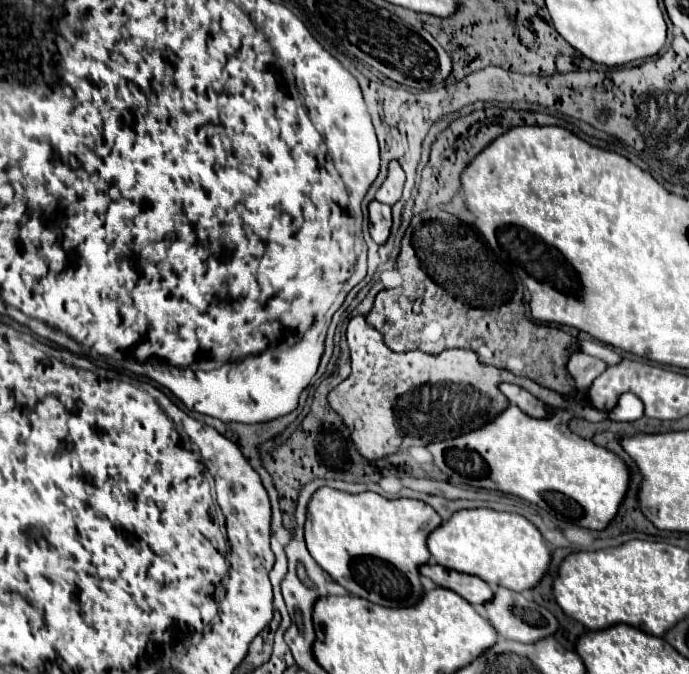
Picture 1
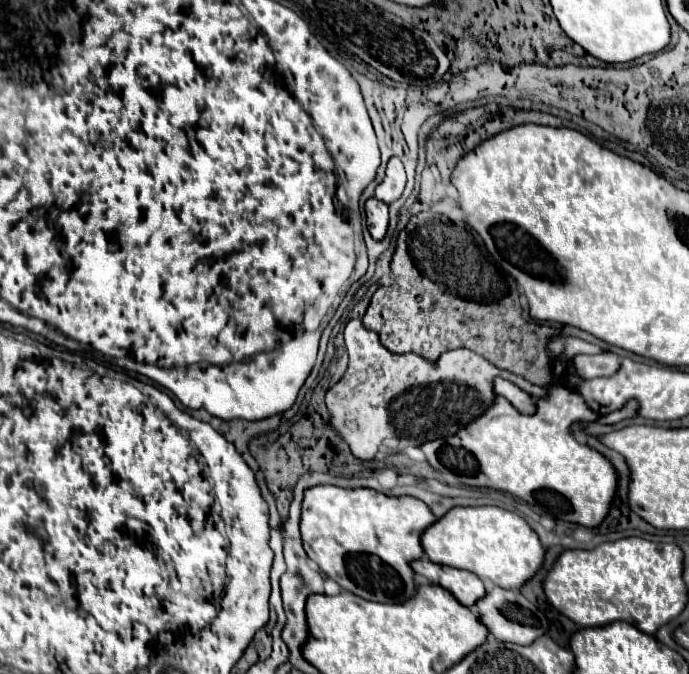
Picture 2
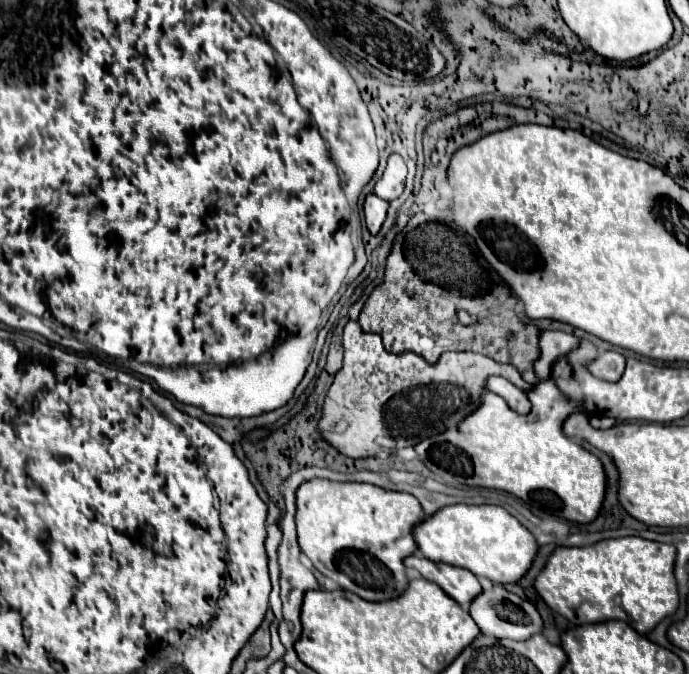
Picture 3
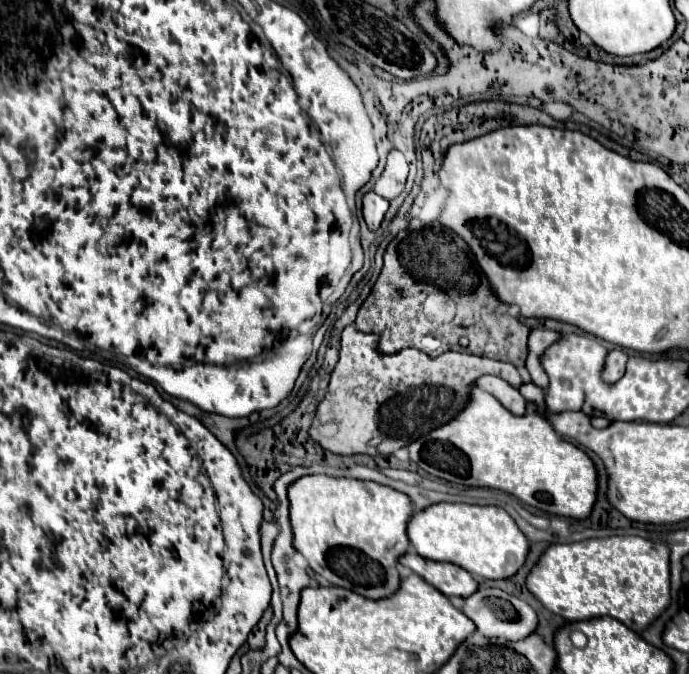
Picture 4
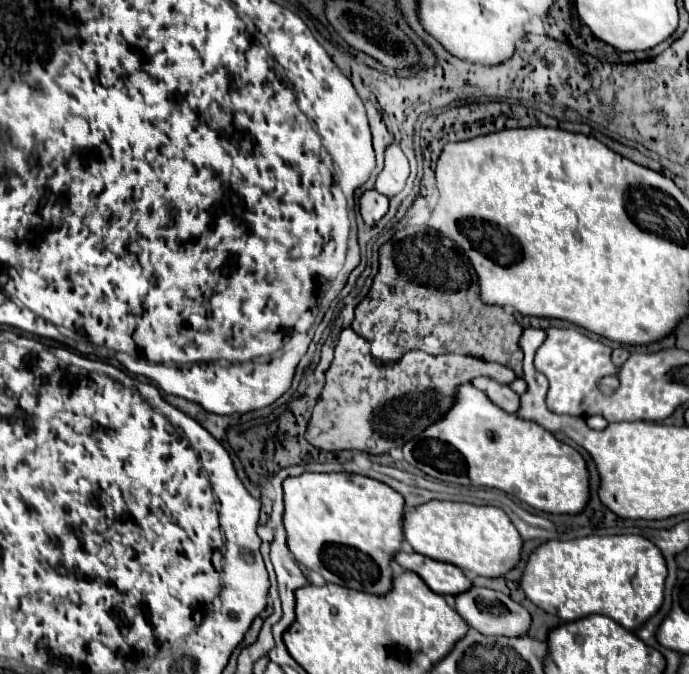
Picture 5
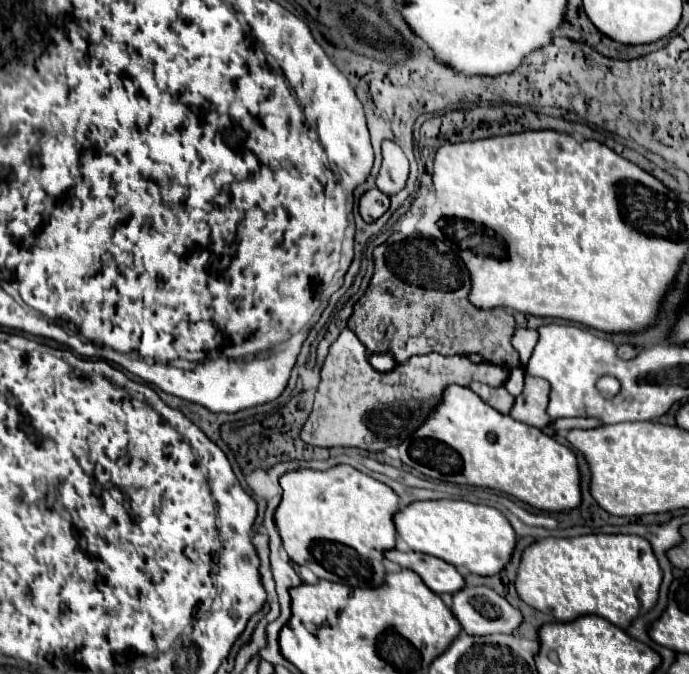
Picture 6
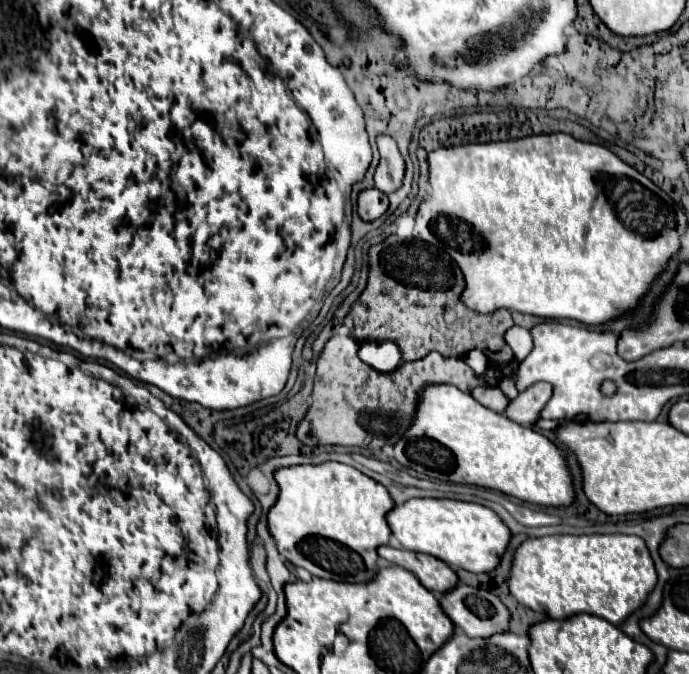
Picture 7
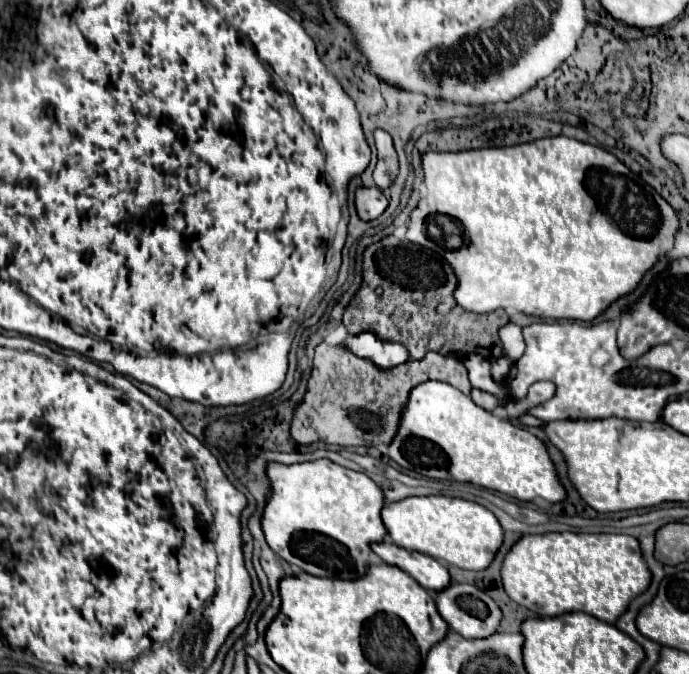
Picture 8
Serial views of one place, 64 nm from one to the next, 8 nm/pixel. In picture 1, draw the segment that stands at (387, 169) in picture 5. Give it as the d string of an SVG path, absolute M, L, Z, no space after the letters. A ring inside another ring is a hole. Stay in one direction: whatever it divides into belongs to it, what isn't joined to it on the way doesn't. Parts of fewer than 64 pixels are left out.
M392 160L388 164L388 178L384 180L380 190L376 192L376 200L382 202L382 204L388 204L388 206L396 204L400 200L400 196L402 196L404 180L406 180L406 176L404 176L404 170L402 170L400 162Z

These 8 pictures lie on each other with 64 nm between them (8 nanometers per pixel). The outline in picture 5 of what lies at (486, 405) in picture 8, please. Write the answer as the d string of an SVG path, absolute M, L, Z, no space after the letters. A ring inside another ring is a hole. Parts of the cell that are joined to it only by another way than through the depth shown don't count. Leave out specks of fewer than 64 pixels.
M476 378L472 384L476 388L480 388L498 408L502 408L508 414L516 414L516 410L518 410L518 394L514 394L508 386L498 384L492 378Z

